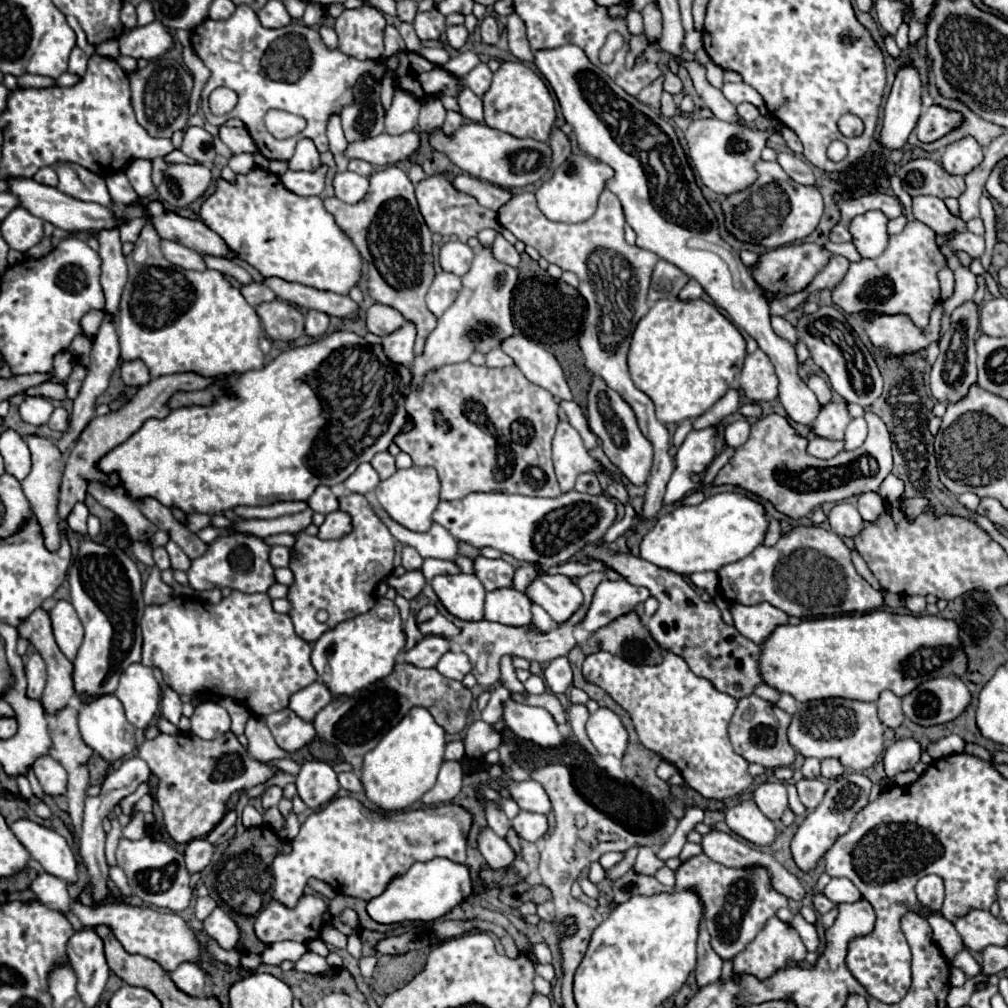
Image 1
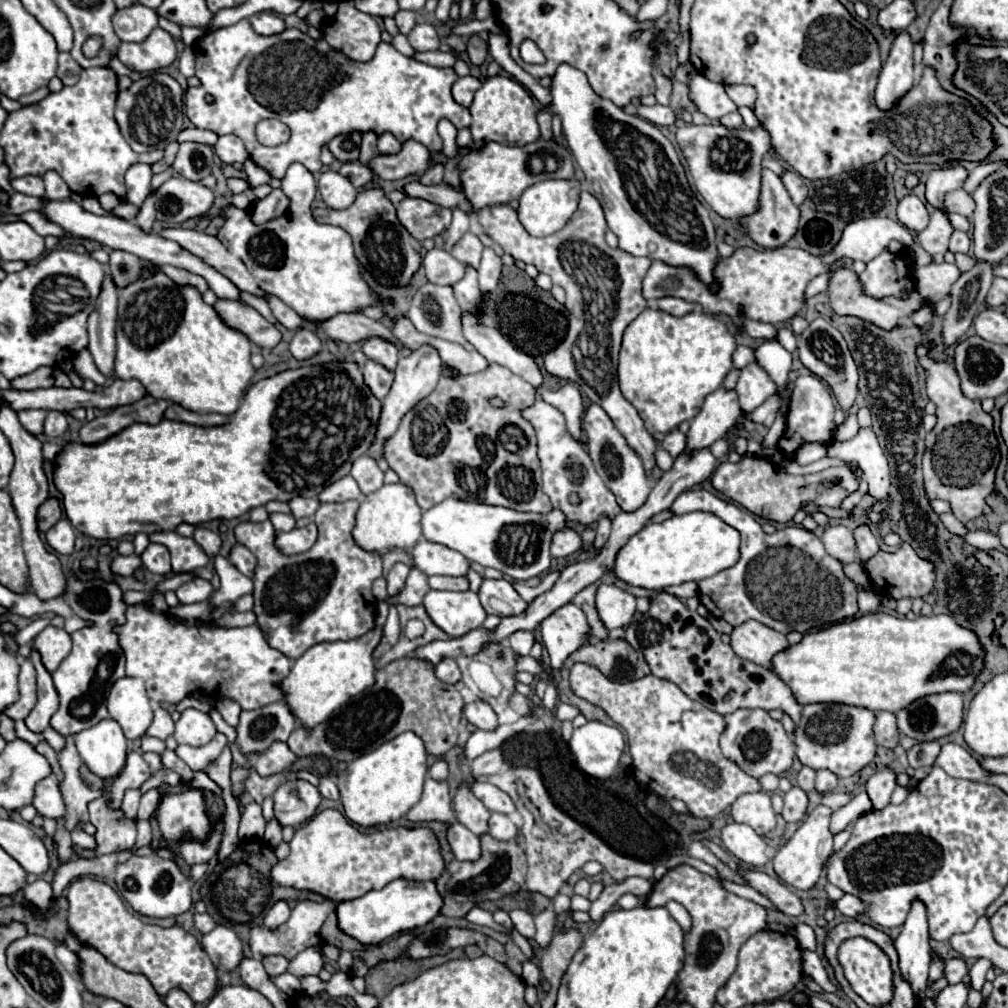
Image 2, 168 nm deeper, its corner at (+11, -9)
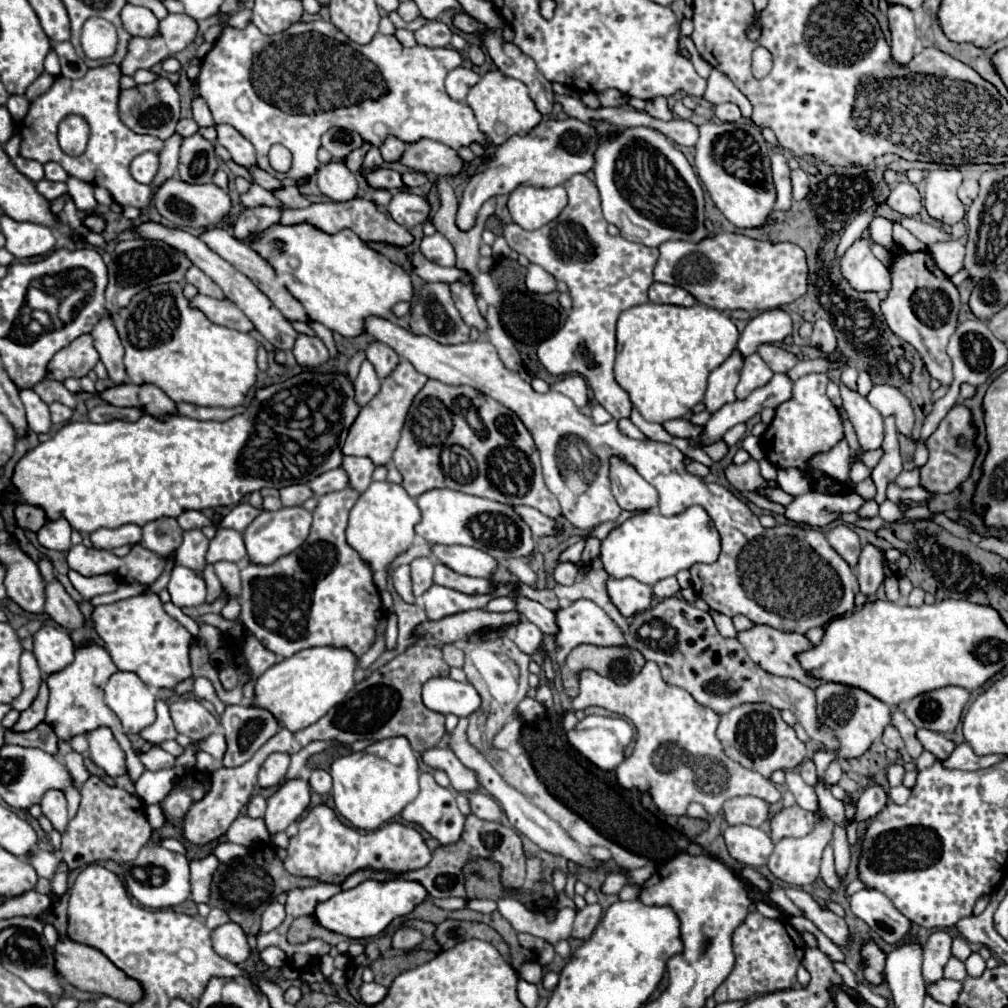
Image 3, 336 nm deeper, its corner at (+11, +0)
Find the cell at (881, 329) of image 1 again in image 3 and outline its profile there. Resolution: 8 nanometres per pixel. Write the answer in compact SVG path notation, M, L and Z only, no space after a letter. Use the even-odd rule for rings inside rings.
M860 238L856 240L840 260L840 274L842 278L856 290L856 292L888 292L892 286L890 270L872 256L870 240Z

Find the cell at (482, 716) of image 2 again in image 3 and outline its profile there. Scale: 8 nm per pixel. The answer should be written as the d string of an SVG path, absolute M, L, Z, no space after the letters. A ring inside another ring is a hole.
M452 678L428 680L424 684L422 698L426 708L442 714L456 714L456 716L470 716L482 704L482 698L472 684L456 682Z

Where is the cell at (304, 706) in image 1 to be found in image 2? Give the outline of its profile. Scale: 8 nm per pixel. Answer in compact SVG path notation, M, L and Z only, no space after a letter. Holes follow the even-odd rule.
M284 701L254 711L242 711L236 725L236 745L244 757L262 755L274 741L286 741L298 727Z

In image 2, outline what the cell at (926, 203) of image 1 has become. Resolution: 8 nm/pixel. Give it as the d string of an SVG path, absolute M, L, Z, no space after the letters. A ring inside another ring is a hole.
M904 195L898 201L898 221L910 231L922 231L928 225L928 211L916 195Z

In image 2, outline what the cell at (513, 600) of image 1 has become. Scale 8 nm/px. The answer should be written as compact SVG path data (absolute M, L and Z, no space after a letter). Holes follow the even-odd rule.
M516 631L516 635L510 635L508 643L516 655L528 655L534 645L534 635L530 631Z

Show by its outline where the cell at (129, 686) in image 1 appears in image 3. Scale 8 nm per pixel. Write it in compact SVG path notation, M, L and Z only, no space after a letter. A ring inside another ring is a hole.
M116 672L106 686L106 704L120 718L126 734L138 734L156 720L156 696L134 672Z

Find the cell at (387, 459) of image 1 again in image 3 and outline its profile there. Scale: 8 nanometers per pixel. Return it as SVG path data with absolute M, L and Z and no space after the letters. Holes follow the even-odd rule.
M344 456L342 468L350 476L350 486L358 492L364 492L370 482L372 482L372 472L374 472L374 462L364 456Z

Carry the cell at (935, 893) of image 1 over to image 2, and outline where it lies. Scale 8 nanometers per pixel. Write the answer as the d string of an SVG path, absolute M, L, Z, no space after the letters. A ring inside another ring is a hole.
M920 901L912 903L912 911L908 913L908 919L894 941L896 953L898 953L898 967L904 977L904 981L910 983L914 997L922 1001L926 997L926 981L928 981L928 963L932 959L930 945L928 945L928 923L926 923L926 911Z

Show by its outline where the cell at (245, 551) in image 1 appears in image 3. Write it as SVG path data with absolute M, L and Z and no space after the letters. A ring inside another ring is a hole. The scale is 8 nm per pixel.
M176 566L168 582L168 592L172 596L172 602L180 608L198 606L206 600L206 582L194 570Z

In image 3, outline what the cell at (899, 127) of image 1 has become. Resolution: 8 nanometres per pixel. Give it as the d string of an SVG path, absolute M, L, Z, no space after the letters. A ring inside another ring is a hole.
M890 6L888 8L888 20L890 20L890 48L892 58L898 64L908 64L914 56L914 42L916 42L916 24L912 10L906 6Z

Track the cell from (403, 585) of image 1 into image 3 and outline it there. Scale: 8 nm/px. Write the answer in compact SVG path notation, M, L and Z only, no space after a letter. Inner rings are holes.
M416 558L410 564L412 570L412 592L414 596L422 596L434 582L432 582L432 572L434 572L434 564L430 558Z

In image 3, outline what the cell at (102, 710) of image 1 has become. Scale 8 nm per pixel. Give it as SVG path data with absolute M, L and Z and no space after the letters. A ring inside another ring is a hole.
M100 726L84 736L90 744L90 758L96 766L100 766L112 778L126 774L124 752L120 750L116 738L112 736L112 732L106 726Z

